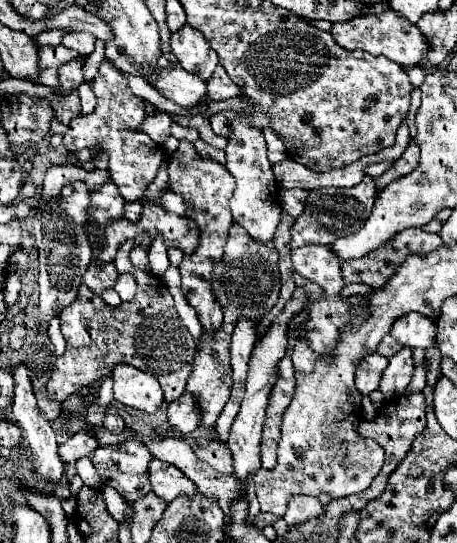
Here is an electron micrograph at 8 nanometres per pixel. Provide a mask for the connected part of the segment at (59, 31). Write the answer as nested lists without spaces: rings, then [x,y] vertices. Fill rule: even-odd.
[[[53,28],[53,30],[45,30],[45,32],[41,32],[41,34],[37,34],[35,36],[35,42],[37,42],[37,46],[41,44],[41,46],[57,46],[57,44],[61,44],[61,38],[67,34],[69,30],[63,30],[63,28]]]

